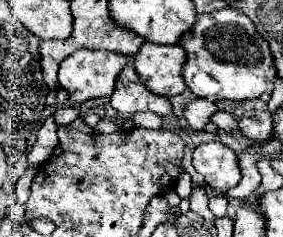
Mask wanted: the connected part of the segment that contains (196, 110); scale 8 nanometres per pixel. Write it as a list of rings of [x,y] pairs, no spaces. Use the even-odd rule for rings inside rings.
[[[195,98],[193,102],[189,102],[183,110],[185,120],[189,122],[189,126],[193,130],[203,130],[203,126],[209,122],[209,116],[215,112],[217,112],[217,106],[209,100],[201,100],[201,98]]]

